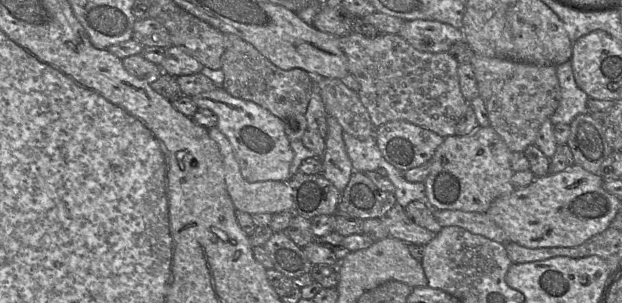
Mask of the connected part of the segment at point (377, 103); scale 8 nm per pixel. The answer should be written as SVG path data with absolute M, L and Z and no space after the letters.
M350 33L339 38L339 47L347 57L349 74L360 84L357 94L376 128L389 121L404 120L443 138L456 134L456 125L469 102L460 89L457 72L459 63L448 52L418 51L398 34L379 34L375 38L367 38L357 33Z

